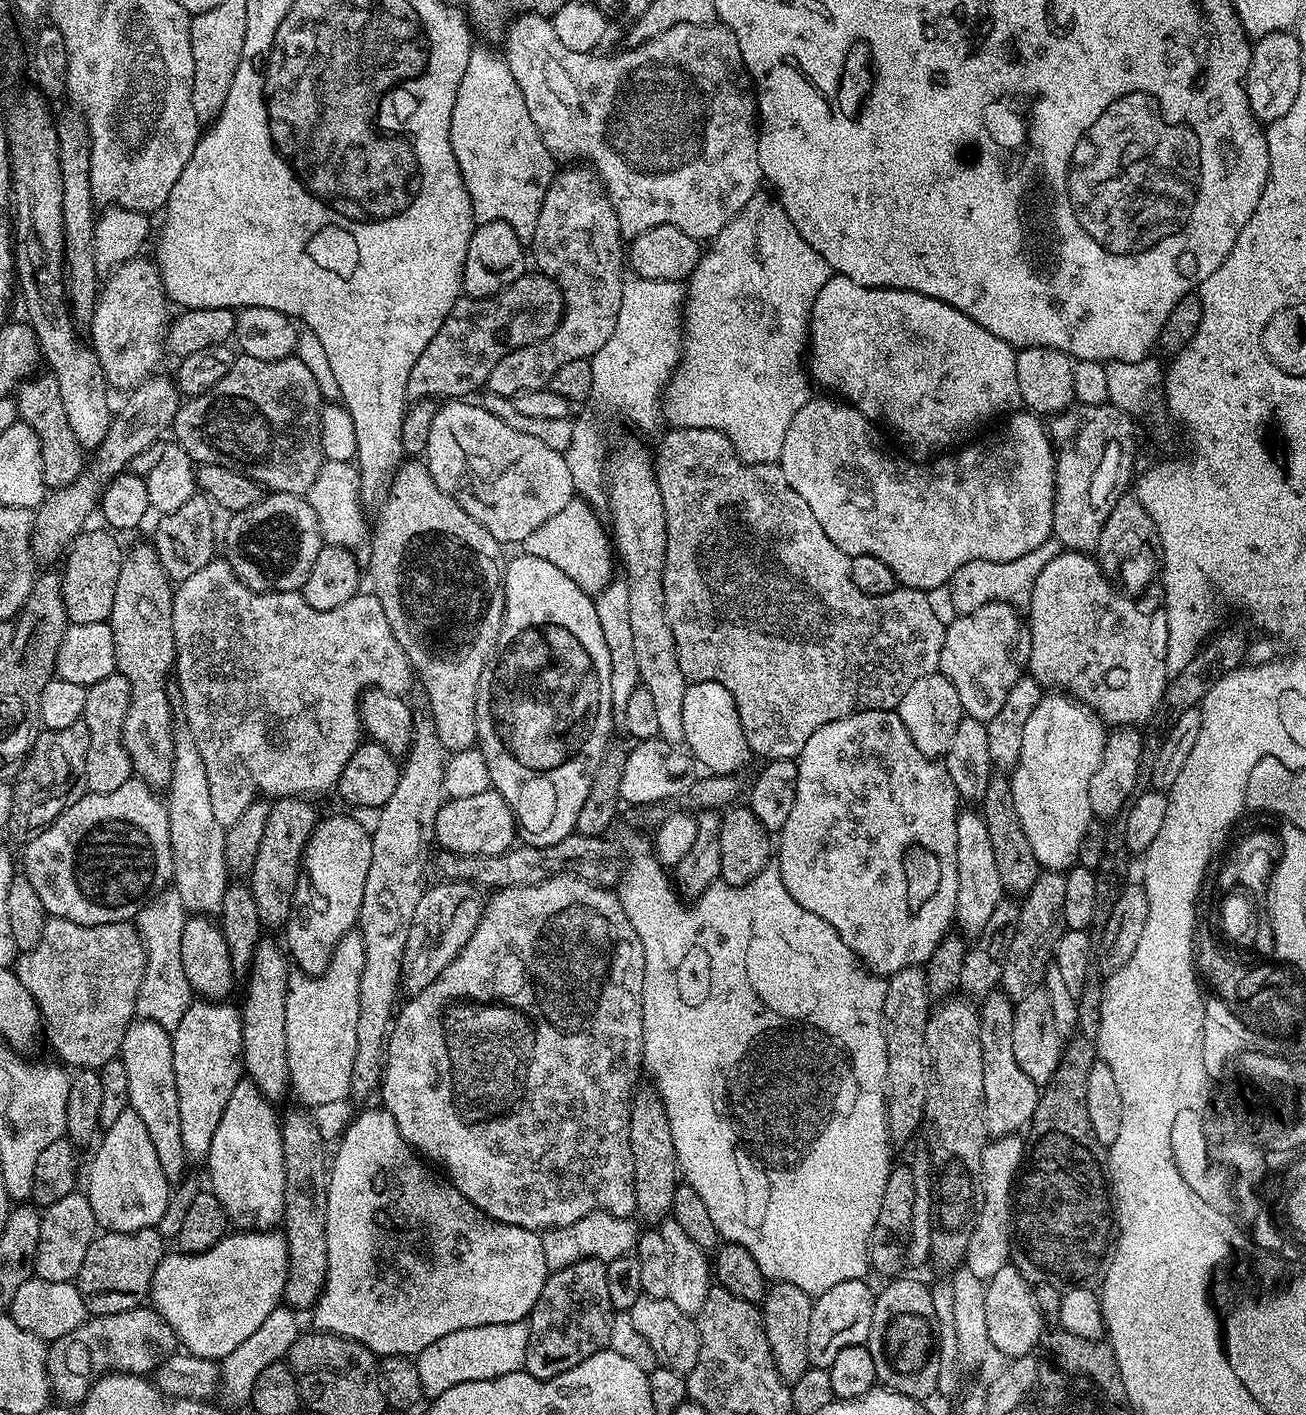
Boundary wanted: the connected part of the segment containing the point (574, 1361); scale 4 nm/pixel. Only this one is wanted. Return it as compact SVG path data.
M585 1259L549 1275L526 1321L528 1345L523 1371L539 1380L549 1380L608 1348L614 1309L606 1286L607 1269L607 1263L601 1260Z

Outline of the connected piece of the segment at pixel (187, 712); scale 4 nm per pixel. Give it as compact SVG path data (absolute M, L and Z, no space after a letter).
M213 558L202 570L190 574L190 578L179 581L172 593L172 625L174 626L174 642L176 643L176 663L174 676L180 686L182 709L187 732L192 735L202 756L202 766L206 768L206 782L210 782L210 806L214 810L214 818L225 826L238 822L242 810L255 800L279 798L281 796L315 797L315 792L328 792L337 787L340 775L354 754L357 744L362 740L360 726L360 698L370 688L381 688L397 694L407 693L407 688L414 684L414 673L402 646L398 646L398 638L394 638L394 630L390 630L390 622L386 622L386 610L382 610L382 602L374 594L357 594L342 602L334 610L314 610L299 592L255 592L250 590L234 574L234 570L223 558Z

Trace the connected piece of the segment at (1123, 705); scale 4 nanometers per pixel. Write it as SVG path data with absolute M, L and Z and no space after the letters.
M1061 550L1050 562L1046 562L1045 568L1042 569L1042 574L1038 574L1038 578L1034 582L1032 597L1026 609L1026 623L1032 630L1027 671L1045 689L1059 690L1061 693L1071 696L1073 700L1080 700L1091 712L1096 713L1096 715L1104 721L1105 725L1118 728L1147 725L1149 718L1152 717L1154 710L1158 706L1158 702L1162 702L1162 694L1168 689L1168 681L1170 679L1168 671L1164 668L1163 659L1158 655L1157 649L1156 652L1152 649L1152 615L1154 615L1155 612L1157 615L1161 604L1162 588L1159 583L1153 582L1149 584L1143 595L1139 598L1133 598L1131 595L1121 591L1117 585L1113 584L1112 581L1104 575L1099 563L1097 563L1089 553Z

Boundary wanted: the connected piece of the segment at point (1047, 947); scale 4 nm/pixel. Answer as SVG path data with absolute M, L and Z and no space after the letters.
M1041 871L1040 877L1034 886L1023 897L1020 904L1020 917L1018 918L1018 934L1012 936L1010 950L1006 950L1006 966L1002 966L1000 988L1013 1002L1020 1000L1033 988L1041 987L1044 972L1049 964L1053 963L1056 944L1064 935L1064 907L1066 906L1066 875L1063 872Z

